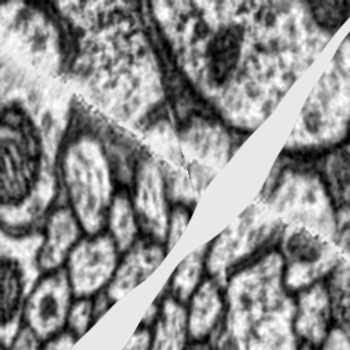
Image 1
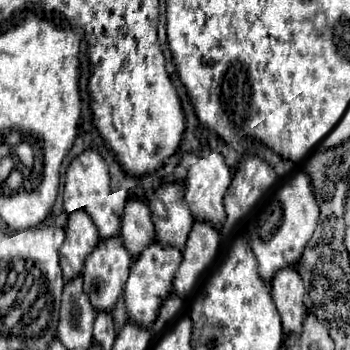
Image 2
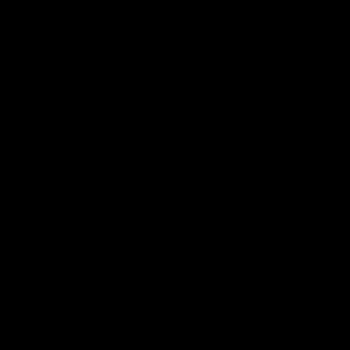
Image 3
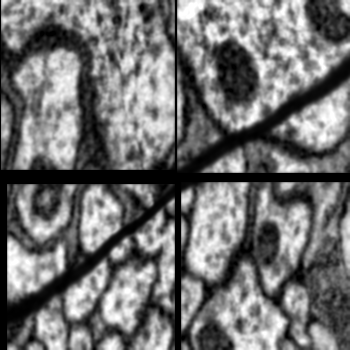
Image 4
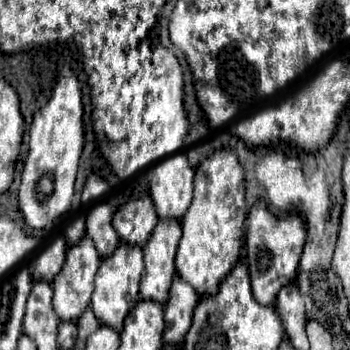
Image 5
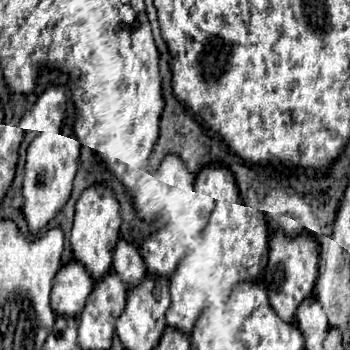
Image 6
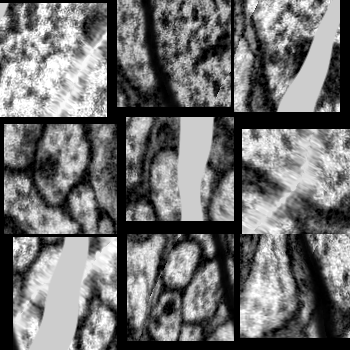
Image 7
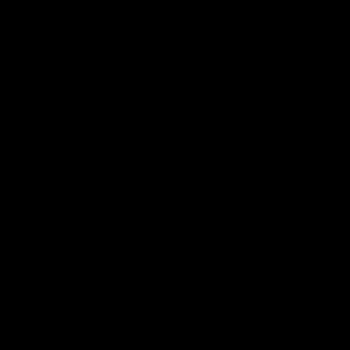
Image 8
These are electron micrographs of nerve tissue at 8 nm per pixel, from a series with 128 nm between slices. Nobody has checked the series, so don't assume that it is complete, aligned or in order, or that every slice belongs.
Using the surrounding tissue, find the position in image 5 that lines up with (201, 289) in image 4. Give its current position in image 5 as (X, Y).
(194, 288)

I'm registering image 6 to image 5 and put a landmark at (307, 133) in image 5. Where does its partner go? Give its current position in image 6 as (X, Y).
(316, 149)

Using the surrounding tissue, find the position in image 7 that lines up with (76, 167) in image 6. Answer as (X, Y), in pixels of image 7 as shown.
(295, 271)

